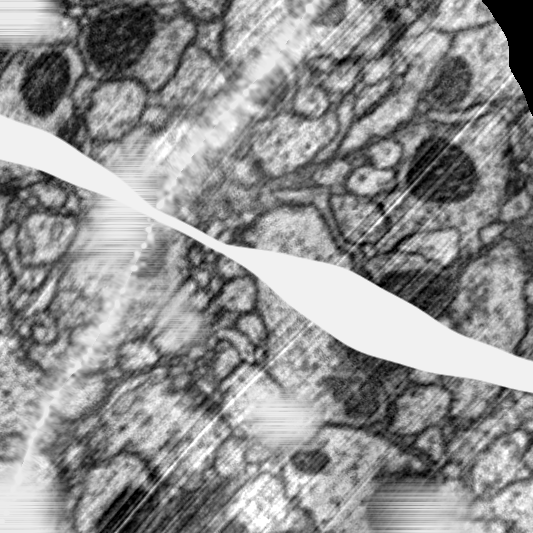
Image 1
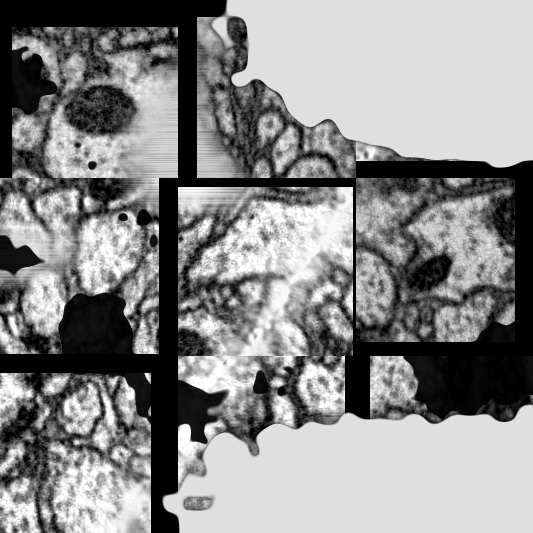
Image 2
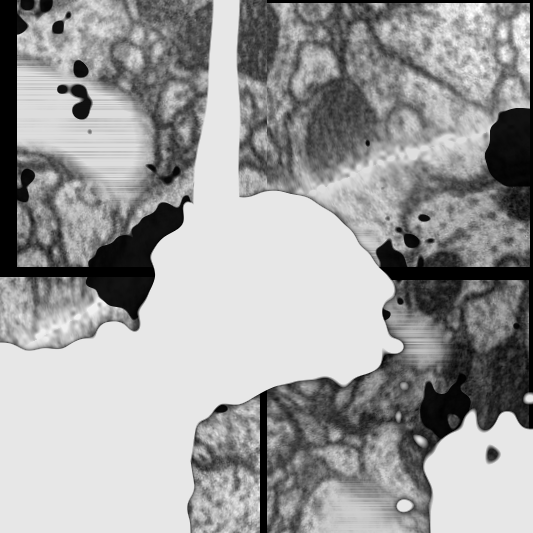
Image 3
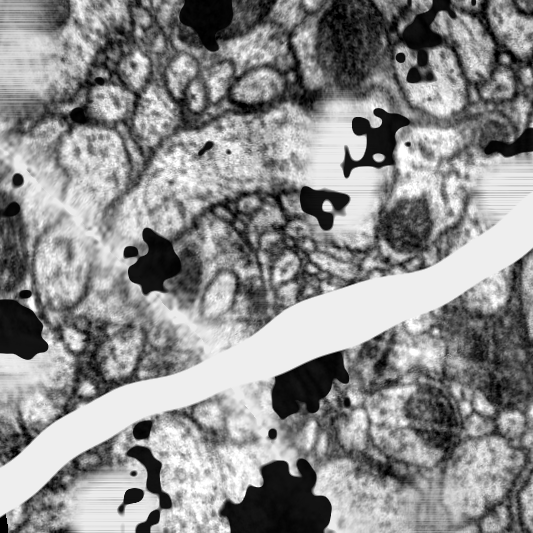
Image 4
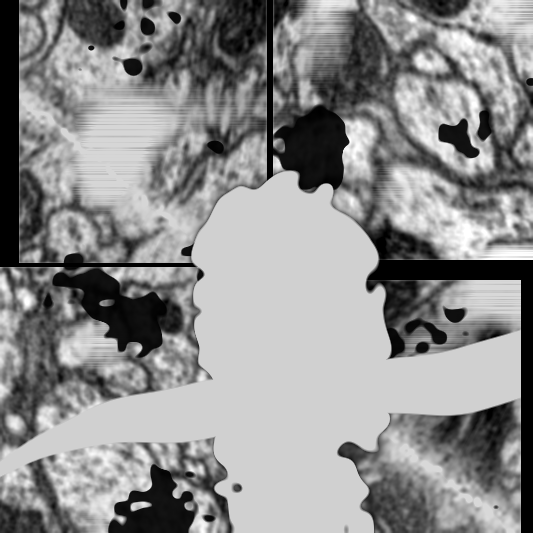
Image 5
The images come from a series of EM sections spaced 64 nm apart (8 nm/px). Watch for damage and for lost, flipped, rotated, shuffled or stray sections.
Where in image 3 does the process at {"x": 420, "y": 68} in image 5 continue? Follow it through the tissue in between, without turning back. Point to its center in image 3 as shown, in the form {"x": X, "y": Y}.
{"x": 406, "y": 123}

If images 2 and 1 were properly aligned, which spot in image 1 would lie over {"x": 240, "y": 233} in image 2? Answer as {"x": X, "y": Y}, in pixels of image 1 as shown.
{"x": 278, "y": 212}

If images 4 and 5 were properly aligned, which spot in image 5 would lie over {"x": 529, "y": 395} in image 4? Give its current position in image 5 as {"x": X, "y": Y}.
{"x": 490, "y": 486}

